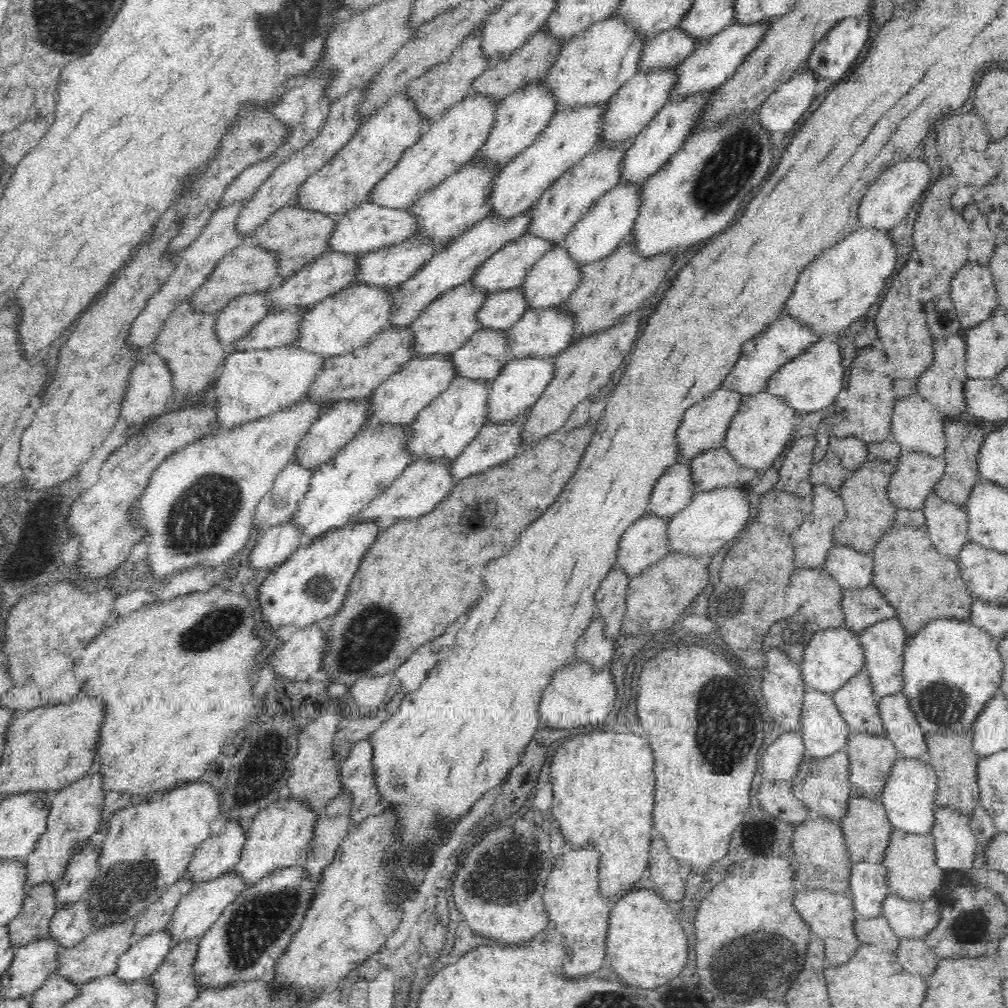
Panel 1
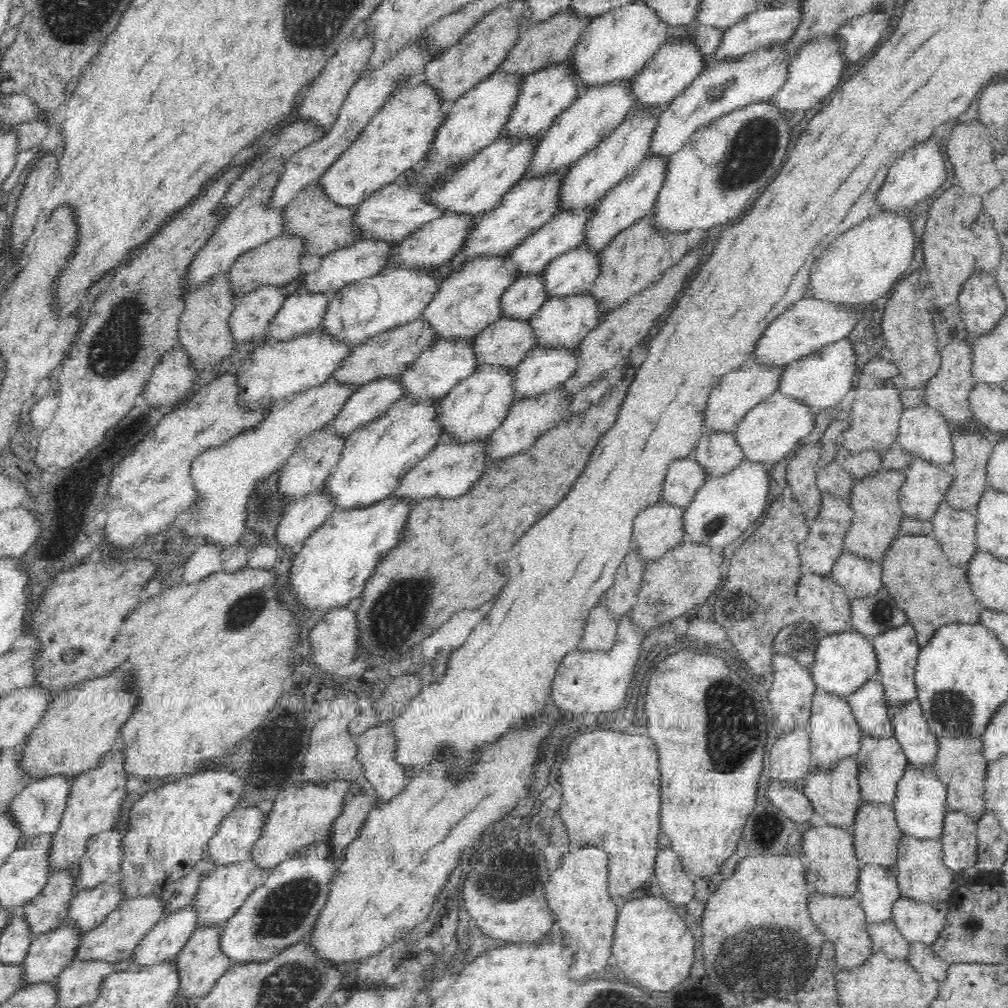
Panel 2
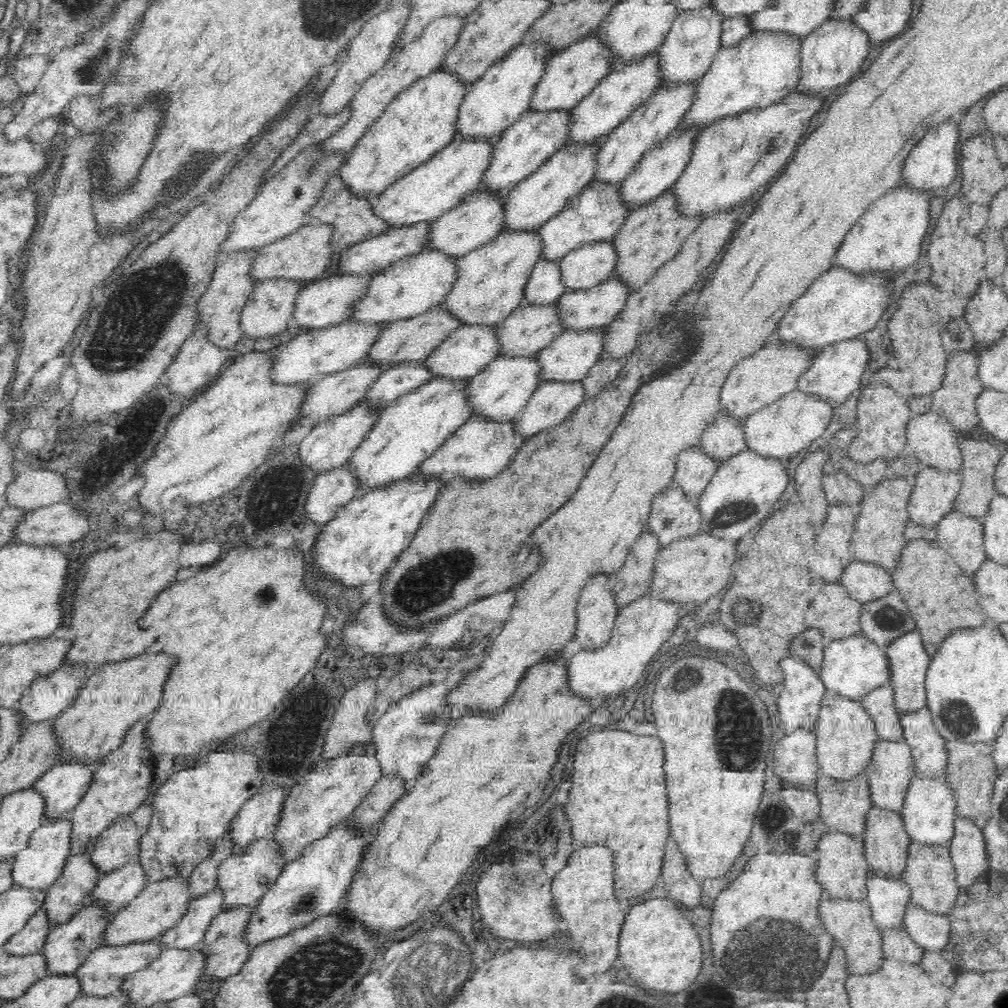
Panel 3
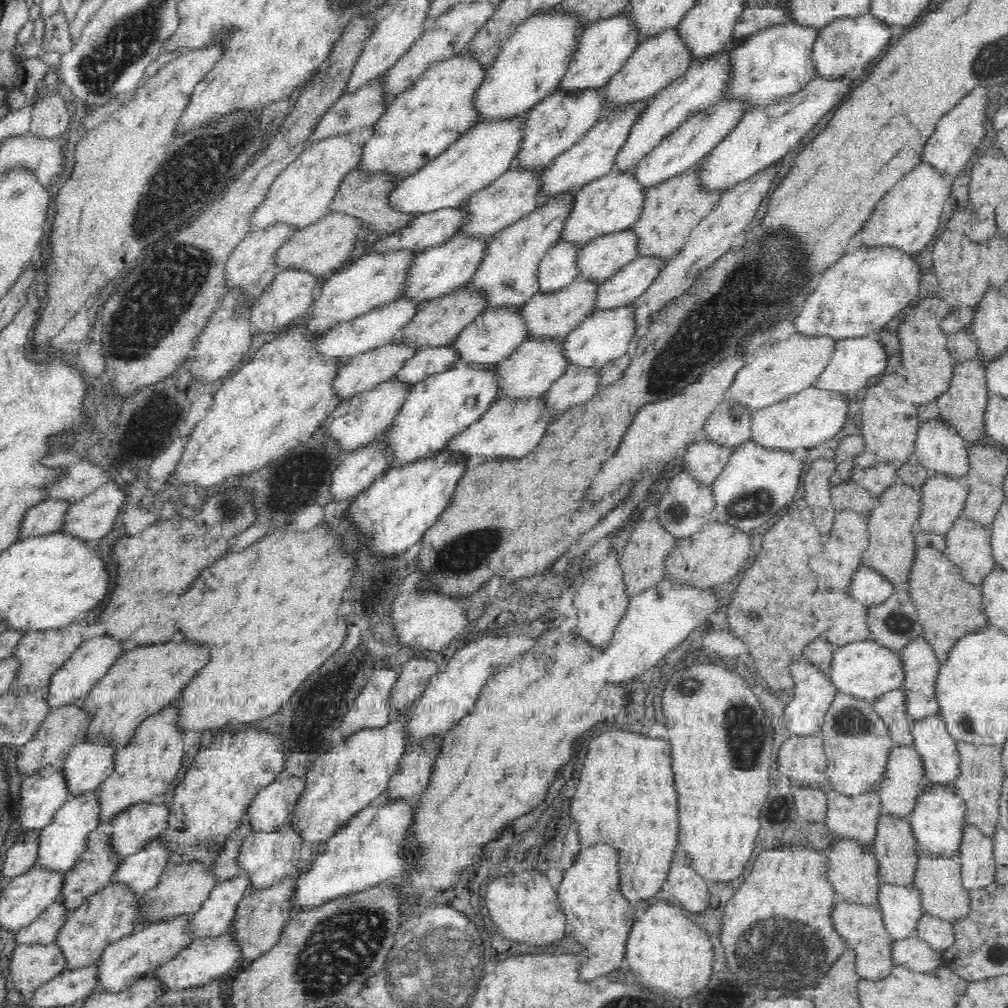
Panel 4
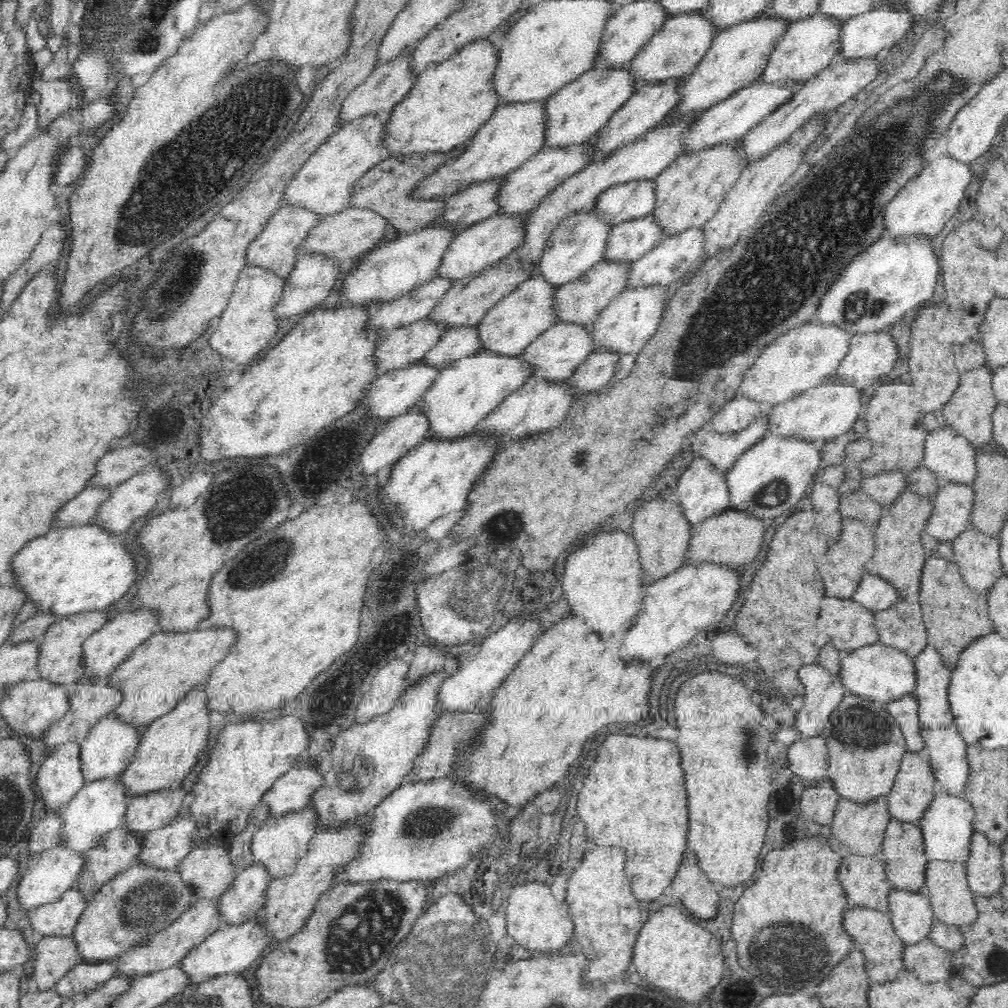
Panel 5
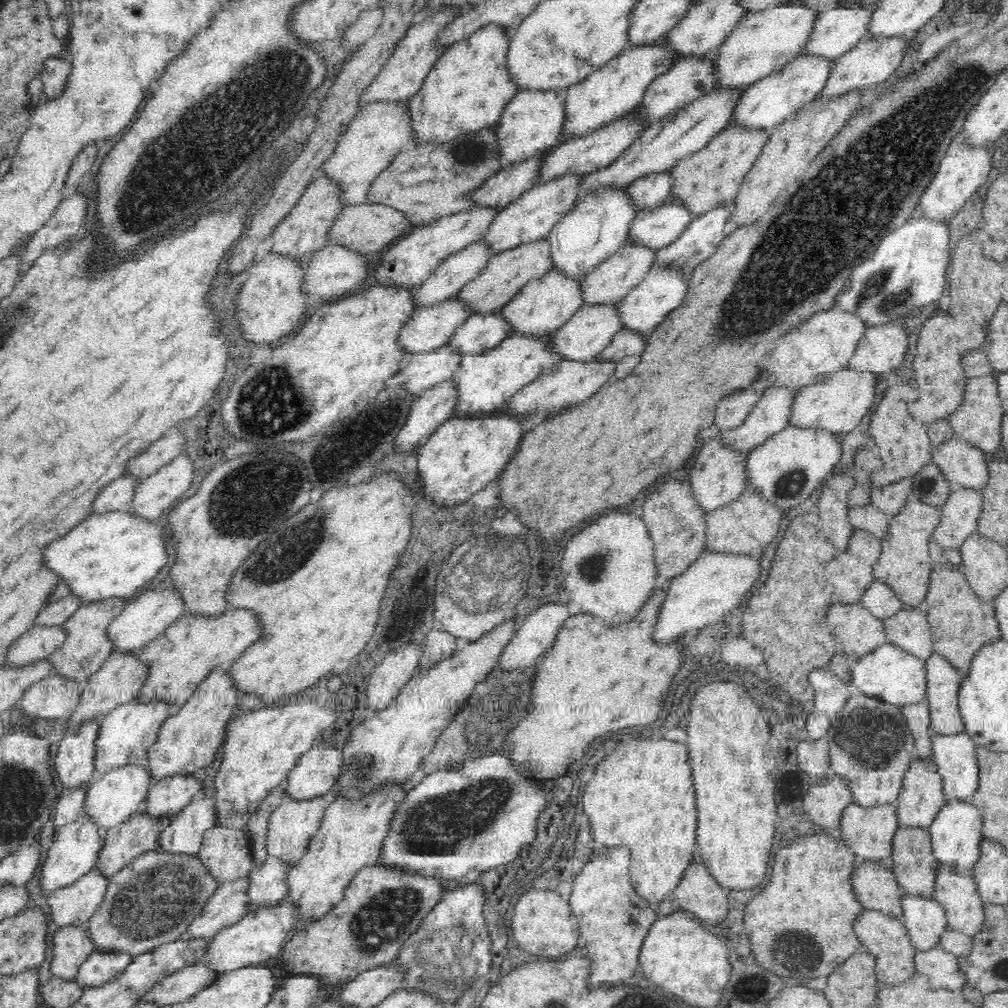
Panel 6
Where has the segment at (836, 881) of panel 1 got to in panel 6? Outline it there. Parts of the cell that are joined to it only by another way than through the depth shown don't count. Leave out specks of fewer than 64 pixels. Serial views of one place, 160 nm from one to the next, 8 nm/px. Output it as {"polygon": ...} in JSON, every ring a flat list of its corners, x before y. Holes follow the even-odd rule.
{"polygon":[[875,861,862,862,852,867,850,884,863,909,882,911,900,919,900,897,904,894,892,872,886,872]]}

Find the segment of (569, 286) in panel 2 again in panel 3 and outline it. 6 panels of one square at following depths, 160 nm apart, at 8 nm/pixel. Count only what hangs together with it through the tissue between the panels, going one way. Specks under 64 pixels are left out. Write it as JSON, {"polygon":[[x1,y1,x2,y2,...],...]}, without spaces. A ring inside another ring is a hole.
{"polygon":[[610,241,580,246,557,260,561,284,568,291,578,291,613,278,616,252]]}

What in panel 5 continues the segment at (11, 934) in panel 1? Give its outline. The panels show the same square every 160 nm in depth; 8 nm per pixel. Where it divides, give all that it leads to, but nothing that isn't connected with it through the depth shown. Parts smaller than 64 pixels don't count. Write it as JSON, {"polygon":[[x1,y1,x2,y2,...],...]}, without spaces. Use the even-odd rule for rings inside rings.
{"polygon":[[125,827,108,831,96,847,84,853,85,861,75,884,77,891,91,897,117,874,132,868,141,846,142,841]]}

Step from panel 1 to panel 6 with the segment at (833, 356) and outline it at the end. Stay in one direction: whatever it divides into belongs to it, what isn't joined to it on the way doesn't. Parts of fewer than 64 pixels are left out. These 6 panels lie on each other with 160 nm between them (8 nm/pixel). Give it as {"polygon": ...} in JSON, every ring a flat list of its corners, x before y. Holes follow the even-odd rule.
{"polygon":[[902,320,867,328,858,341,854,354,849,358,846,368,854,372,871,372,876,376,880,376,884,372,890,372,896,366,900,366,900,362,902,362,902,358,907,352,907,338,908,328,902,326]]}

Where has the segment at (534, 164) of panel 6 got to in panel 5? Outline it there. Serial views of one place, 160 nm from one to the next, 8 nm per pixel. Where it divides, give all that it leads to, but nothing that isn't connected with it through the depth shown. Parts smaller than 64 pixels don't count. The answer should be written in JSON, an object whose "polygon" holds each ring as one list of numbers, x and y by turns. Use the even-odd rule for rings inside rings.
{"polygon":[[504,178,497,179,496,181,489,181,479,183,478,185,468,186,462,193,456,194,454,197,449,197,445,200,446,204,443,206,441,215,432,220,430,226,440,226,440,229,444,231,464,231,468,227,482,222,487,218,496,215,498,203,496,203,496,192,500,190,500,185,504,182]]}

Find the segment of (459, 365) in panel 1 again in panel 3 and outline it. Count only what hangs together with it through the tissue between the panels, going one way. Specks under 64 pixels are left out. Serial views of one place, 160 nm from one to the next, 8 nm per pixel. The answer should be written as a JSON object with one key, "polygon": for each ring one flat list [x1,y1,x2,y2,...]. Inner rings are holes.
{"polygon":[[522,304,512,311,503,321,493,326,497,340,498,356,512,356,516,358,533,358,542,348,548,346,552,339,564,331,555,316,556,306,532,307]]}

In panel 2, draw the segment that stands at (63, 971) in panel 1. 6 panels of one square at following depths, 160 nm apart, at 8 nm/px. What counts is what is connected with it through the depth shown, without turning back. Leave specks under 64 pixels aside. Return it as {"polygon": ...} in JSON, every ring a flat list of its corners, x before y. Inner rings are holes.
{"polygon":[[142,896,128,900,126,903,120,903,116,910,100,923,100,926,80,935,74,953,74,960,80,962,107,962,107,964,116,964,120,960,131,958,132,951,136,948,137,942,144,938,153,926,162,918,163,904,157,896]]}

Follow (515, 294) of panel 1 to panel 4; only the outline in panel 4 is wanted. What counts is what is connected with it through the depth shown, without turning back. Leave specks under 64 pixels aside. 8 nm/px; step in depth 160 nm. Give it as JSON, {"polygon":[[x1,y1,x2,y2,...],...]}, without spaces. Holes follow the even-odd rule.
{"polygon":[[558,242,540,261,537,270,537,286,542,294,554,294,577,280,575,260,582,246]]}

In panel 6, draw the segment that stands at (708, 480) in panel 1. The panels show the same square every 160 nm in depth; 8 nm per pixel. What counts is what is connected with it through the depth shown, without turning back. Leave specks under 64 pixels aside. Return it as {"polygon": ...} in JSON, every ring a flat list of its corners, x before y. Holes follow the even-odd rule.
{"polygon":[[752,387,748,390,740,390,728,398,724,398,716,408,714,424,721,429,733,429,739,427,758,404,761,393]]}

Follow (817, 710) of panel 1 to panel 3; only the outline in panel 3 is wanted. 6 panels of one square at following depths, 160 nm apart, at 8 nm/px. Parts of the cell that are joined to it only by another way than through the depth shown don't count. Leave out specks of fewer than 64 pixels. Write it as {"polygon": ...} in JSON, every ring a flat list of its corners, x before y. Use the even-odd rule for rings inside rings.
{"polygon":[[844,696,826,698,818,710,817,721,812,726,812,731,815,733,815,755,820,774,848,780,864,773,873,744,878,738,872,719,866,715,860,701]]}

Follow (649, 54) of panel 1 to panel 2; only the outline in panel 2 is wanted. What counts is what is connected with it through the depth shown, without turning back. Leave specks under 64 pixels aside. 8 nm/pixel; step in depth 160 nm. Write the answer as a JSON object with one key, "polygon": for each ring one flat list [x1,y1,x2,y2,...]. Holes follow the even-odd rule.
{"polygon":[[698,21,692,24,679,27,669,27,667,30,667,40,669,42,689,42,703,56,711,55,721,39,719,28,710,28,701,25]]}

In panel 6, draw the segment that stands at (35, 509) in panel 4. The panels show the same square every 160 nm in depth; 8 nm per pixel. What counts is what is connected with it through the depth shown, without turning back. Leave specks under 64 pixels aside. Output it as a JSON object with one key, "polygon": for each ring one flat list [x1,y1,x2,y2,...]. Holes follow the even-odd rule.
{"polygon":[[122,475,101,486,91,502,91,513,106,514,106,512,128,511,129,502,138,478]]}

